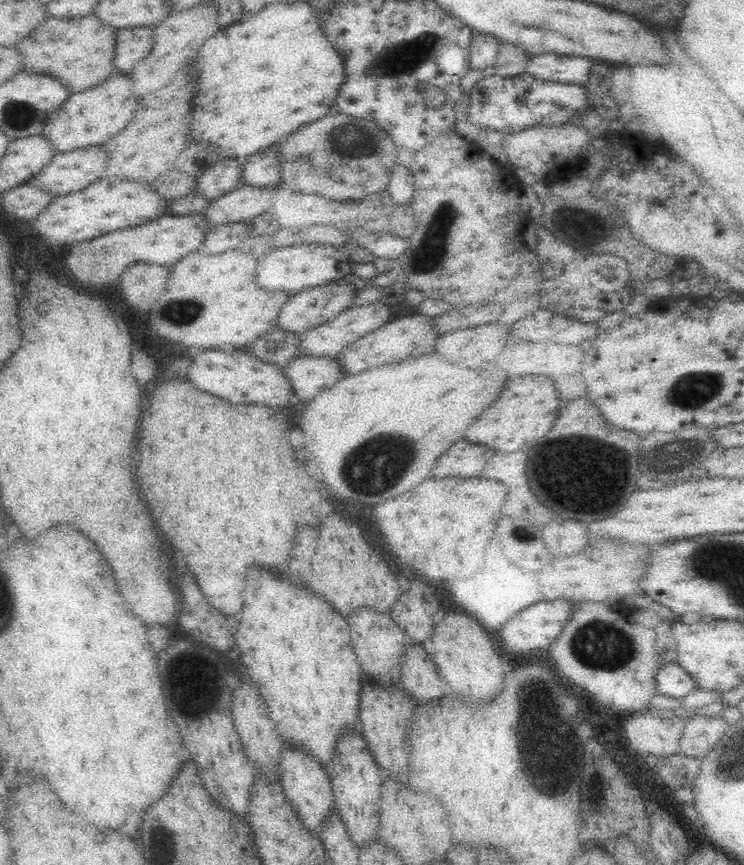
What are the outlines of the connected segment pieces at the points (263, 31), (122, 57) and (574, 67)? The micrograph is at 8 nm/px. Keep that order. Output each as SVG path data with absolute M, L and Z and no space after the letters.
M315 2L277 3L268 5L264 11L257 12L254 16L250 16L248 20L244 20L244 22L234 24L236 17L232 16L229 16L223 22L220 30L216 32L212 38L206 40L206 43L202 45L202 48L199 48L196 57L187 62L189 70L192 72L192 76L194 76L194 88L196 88L196 94L194 94L194 98L192 98L192 114L189 124L191 142L198 143L203 141L211 144L211 146L215 146L220 152L220 158L242 159L280 142L295 128L302 126L307 122L316 120L334 110L339 86L344 82L346 73L345 70L342 70L340 53L332 44L330 44L328 38L324 38L323 30L319 24L317 11L318 4Z
M122 28L116 31L113 65L117 72L128 72L154 45L154 28Z
M556 52L529 54L525 73L546 82L580 85L587 79L593 63L588 57L561 55Z

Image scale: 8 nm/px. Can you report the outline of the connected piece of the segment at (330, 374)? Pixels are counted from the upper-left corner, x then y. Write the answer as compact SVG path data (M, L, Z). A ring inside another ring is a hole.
M296 356L282 369L293 392L292 411L345 376L336 357Z

